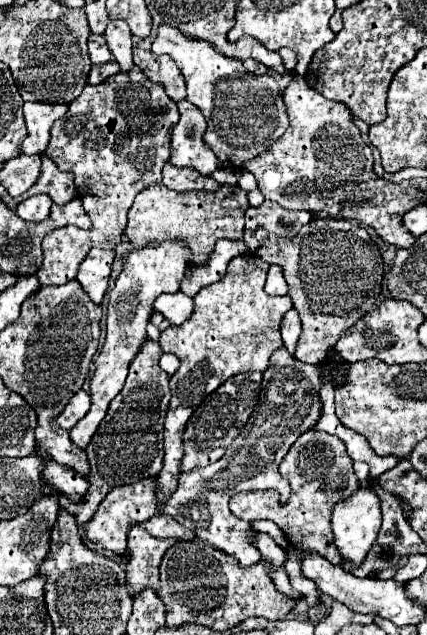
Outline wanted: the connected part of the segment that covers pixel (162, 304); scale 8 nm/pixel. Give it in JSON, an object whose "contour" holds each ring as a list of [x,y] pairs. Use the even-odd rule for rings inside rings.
{"contour":[[[178,291],[174,295],[162,295],[162,297],[158,297],[158,301],[154,305],[170,321],[172,327],[182,325],[184,321],[188,321],[192,311],[194,311],[192,297],[184,295],[182,291]]]}

